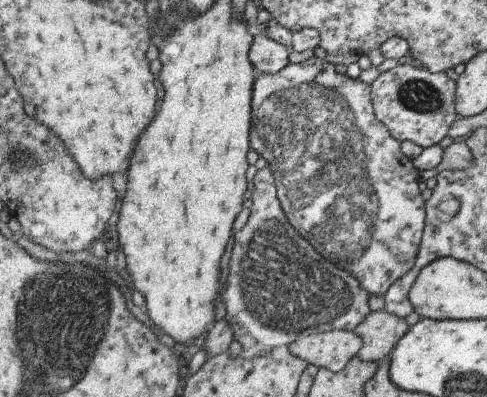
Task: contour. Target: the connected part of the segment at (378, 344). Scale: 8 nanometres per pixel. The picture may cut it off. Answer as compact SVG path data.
M388 310L370 311L354 330L363 337L363 348L358 358L376 363L384 360L408 332L408 326L405 318L390 314Z

